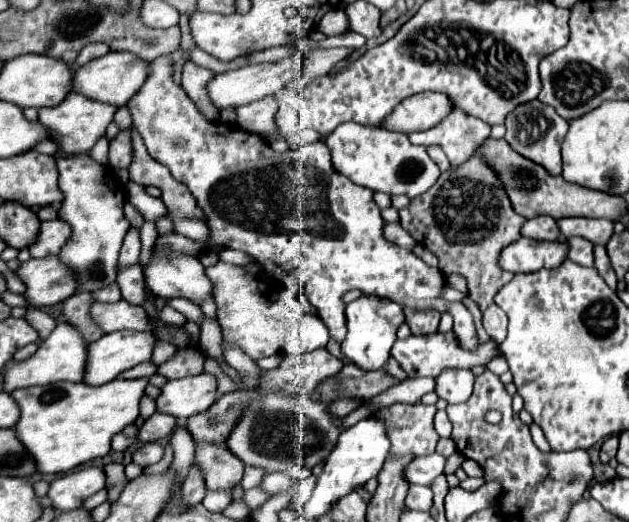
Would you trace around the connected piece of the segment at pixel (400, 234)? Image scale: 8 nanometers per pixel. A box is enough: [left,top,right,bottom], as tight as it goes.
[384,225,416,249]

